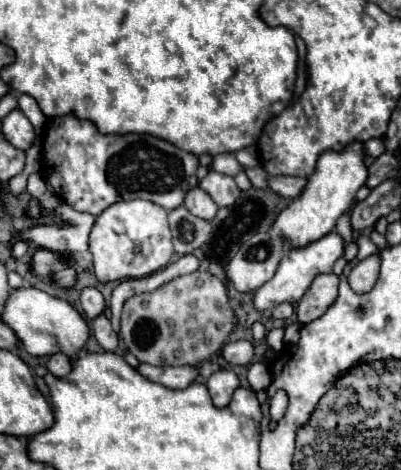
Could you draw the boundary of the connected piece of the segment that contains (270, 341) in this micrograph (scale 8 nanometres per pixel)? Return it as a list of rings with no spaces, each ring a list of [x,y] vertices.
[[[281,326],[281,328],[273,328],[273,330],[267,334],[267,346],[273,348],[275,352],[279,352],[279,350],[283,348],[283,332],[285,332],[285,328]]]

